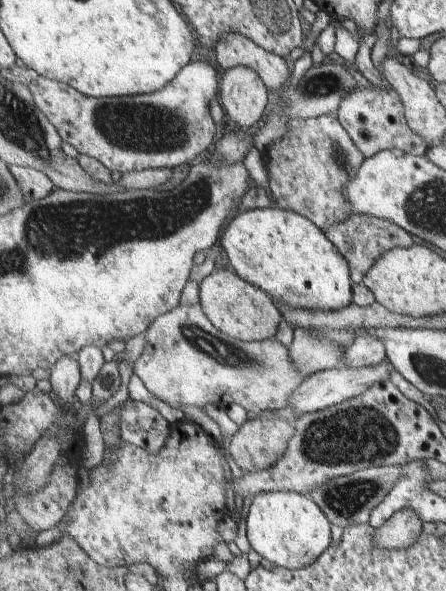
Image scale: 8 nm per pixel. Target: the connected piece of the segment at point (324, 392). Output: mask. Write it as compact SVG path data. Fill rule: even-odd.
M388 359L384 364L380 364L380 366L372 366L372 368L362 367L362 370L346 366L346 368L339 367L337 369L318 372L306 378L300 389L297 389L295 394L292 394L291 402L288 402L288 408L292 408L301 417L304 414L318 412L330 406L335 406L336 404L340 404L340 402L345 402L350 398L364 394L378 380L389 380L392 368L395 369L395 366Z

